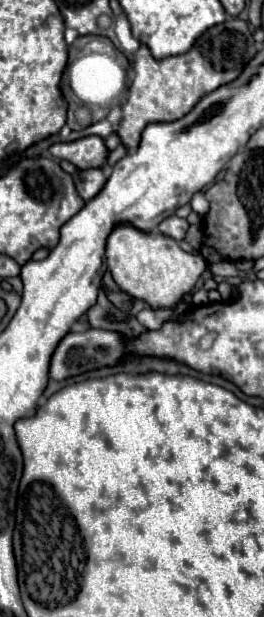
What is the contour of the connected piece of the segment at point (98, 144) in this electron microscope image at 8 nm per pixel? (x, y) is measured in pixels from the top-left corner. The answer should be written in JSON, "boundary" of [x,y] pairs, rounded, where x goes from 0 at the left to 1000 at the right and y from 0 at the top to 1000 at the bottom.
{"boundary":[[[322,220],[307,227],[261,230],[261,233],[201,233],[186,246],[216,256],[261,259],[299,276],[322,272],[390,272],[405,266],[413,240],[398,237],[398,227],[375,220]]]}

